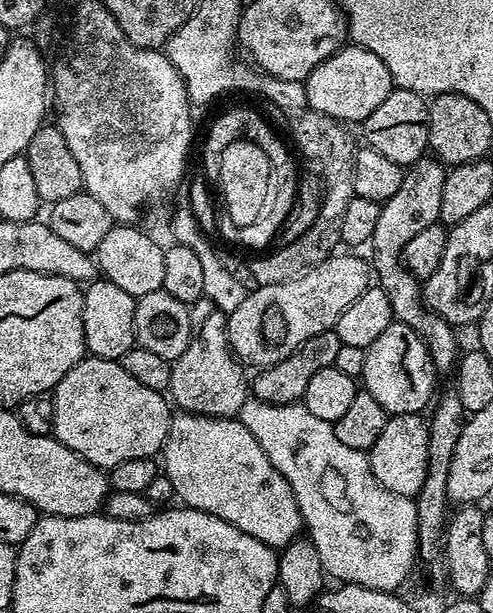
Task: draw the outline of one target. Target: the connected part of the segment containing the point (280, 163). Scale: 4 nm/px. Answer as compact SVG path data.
M233 106L225 110L209 126L209 132L204 135L203 142L209 146L209 154L213 154L213 142L225 142L225 134L242 134L249 142L259 144L263 152L267 152L267 160L271 164L273 175L269 181L269 201L267 203L267 220L262 220L238 229L237 238L245 246L261 246L264 242L273 242L275 235L285 222L285 217L291 212L294 200L296 200L299 171L293 163L294 151L285 147L285 142L256 114L245 106Z

